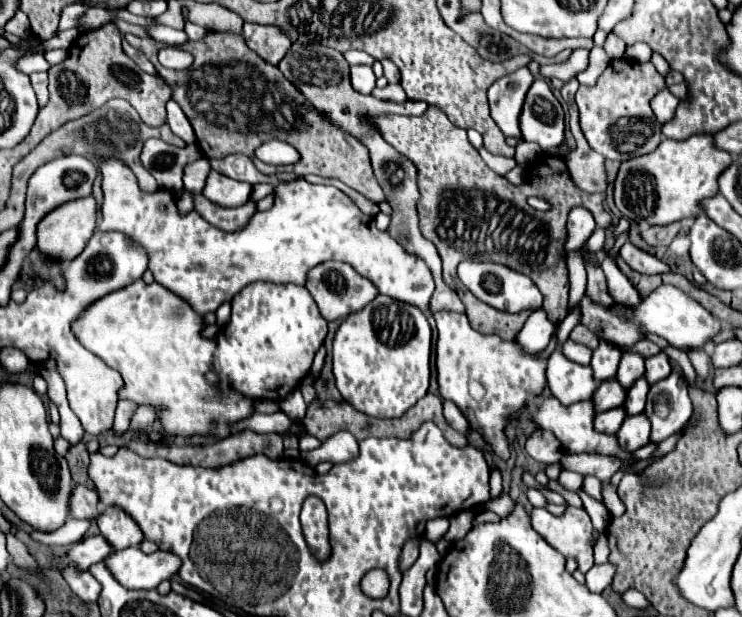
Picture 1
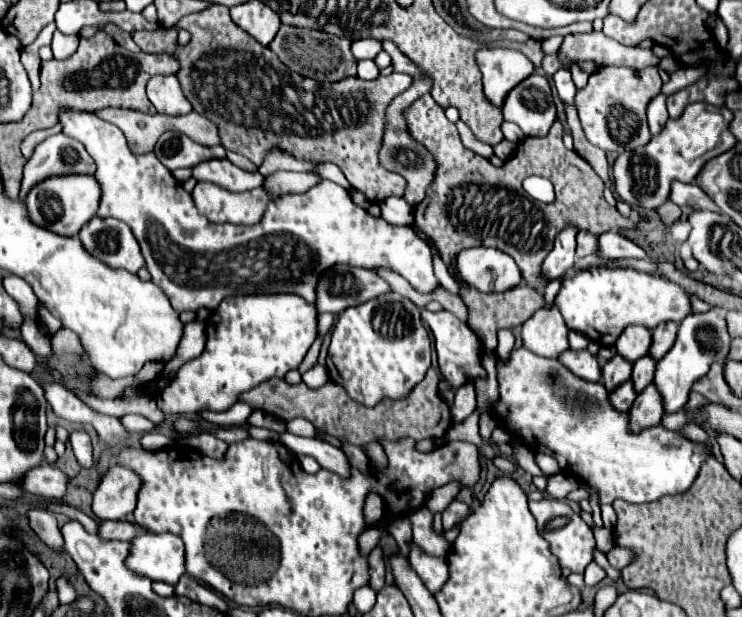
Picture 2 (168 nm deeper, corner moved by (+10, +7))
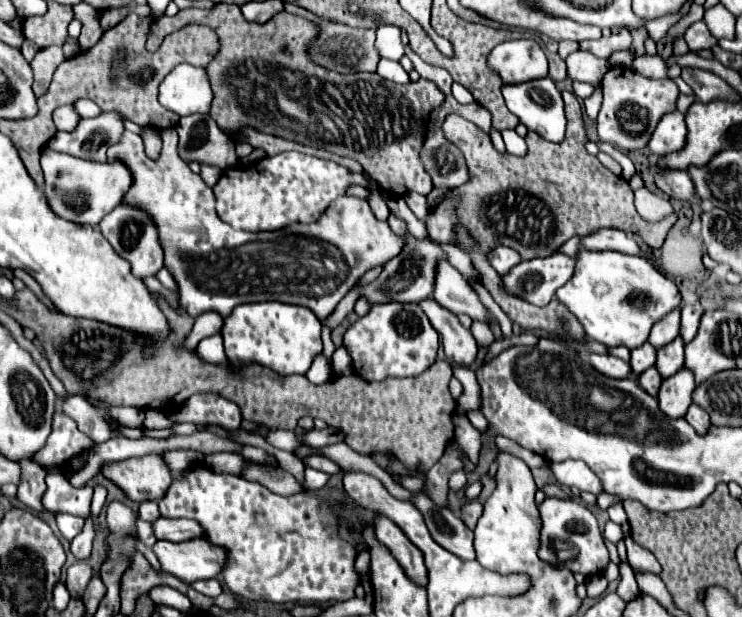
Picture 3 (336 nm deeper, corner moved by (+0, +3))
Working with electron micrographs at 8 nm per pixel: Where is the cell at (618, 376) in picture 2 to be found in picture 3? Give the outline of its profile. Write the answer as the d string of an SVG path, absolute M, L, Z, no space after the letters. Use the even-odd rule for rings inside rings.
M645 342L643 346L631 350L631 368L633 368L633 374L641 374L643 370L651 368L655 364L655 354L657 354L657 348L651 346L649 342Z

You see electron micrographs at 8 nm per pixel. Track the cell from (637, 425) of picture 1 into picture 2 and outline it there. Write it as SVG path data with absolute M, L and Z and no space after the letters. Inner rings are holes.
M649 384L637 396L637 402L633 402L633 406L629 408L629 420L631 420L629 430L637 432L637 430L645 430L645 426L657 426L661 422L661 416L663 416L661 396L657 394L655 386Z

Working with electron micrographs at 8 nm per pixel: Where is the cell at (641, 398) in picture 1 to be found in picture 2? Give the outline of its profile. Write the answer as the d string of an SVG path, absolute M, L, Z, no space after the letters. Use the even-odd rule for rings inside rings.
M643 356L639 358L635 364L633 364L633 374L631 374L631 380L633 380L633 386L637 386L637 394L641 390L645 390L647 384L653 382L653 372L655 372L655 360L651 356Z

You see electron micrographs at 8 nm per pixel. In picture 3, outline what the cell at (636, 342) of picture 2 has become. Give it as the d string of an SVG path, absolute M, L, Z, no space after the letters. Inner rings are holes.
M681 308L679 310L671 310L671 314L667 314L667 318L661 318L653 330L651 330L651 336L649 336L649 342L657 348L663 348L665 344L669 344L673 338L679 336L679 314L681 314Z

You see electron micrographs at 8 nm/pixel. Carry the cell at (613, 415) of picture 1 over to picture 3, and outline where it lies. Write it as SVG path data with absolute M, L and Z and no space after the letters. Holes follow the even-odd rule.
M651 366L649 370L645 370L641 376L639 376L639 384L645 392L649 392L651 396L657 396L659 392L659 386L661 386L663 378L659 374L659 370L655 370L655 366Z

